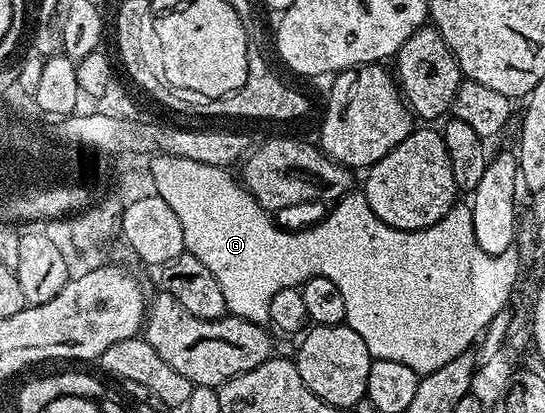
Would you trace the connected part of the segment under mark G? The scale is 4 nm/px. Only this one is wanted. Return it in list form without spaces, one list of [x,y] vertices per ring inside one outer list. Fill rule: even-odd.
[[[158,155],[150,157],[149,170],[156,182],[157,196],[160,196],[165,202],[169,202],[173,214],[177,214],[177,222],[181,222],[184,249],[199,258],[205,264],[206,269],[216,278],[225,296],[227,311],[230,315],[239,316],[254,324],[266,325],[269,321],[269,302],[273,302],[273,294],[277,294],[277,290],[298,289],[310,276],[329,278],[333,282],[337,282],[337,290],[341,290],[341,294],[345,297],[345,314],[347,315],[345,323],[347,327],[357,330],[357,334],[361,334],[361,338],[365,338],[365,346],[369,346],[369,354],[372,358],[401,362],[401,366],[409,366],[409,370],[420,374],[441,370],[441,366],[445,366],[445,362],[453,362],[453,358],[457,358],[461,353],[468,351],[482,337],[483,331],[489,326],[489,322],[493,322],[495,315],[508,307],[507,299],[510,298],[511,291],[515,288],[515,279],[519,276],[517,251],[510,250],[501,253],[499,256],[490,256],[478,246],[476,235],[473,232],[471,205],[467,202],[464,202],[464,204],[463,202],[456,202],[449,210],[449,214],[445,214],[445,218],[441,218],[433,226],[410,232],[381,222],[381,218],[377,218],[377,214],[373,214],[373,210],[364,198],[362,191],[352,190],[332,207],[335,209],[320,224],[315,224],[312,228],[305,229],[304,232],[286,232],[285,229],[278,228],[271,221],[274,219],[269,215],[267,209],[261,207],[252,198],[250,192],[243,187],[236,177],[234,180],[230,176],[229,173],[231,172],[227,168],[205,165],[203,162],[193,161],[190,158]]]

